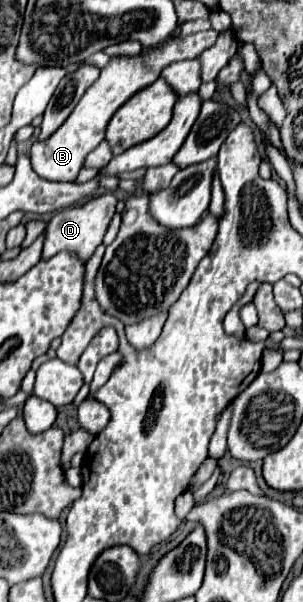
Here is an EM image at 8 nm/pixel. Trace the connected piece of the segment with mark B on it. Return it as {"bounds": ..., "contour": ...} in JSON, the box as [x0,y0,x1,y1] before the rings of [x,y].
{"bounds":[31,30,219,182],"contour":[[[217,30],[197,32],[187,38],[169,38],[161,46],[157,46],[149,52],[143,52],[135,58],[123,58],[123,60],[113,58],[101,70],[97,84],[93,84],[83,94],[83,98],[79,100],[79,104],[75,106],[71,116],[61,124],[61,128],[57,128],[57,132],[53,132],[53,136],[49,136],[49,140],[35,140],[33,142],[33,146],[31,146],[33,170],[41,178],[51,178],[57,182],[61,182],[65,178],[77,178],[79,170],[83,168],[85,156],[105,138],[105,126],[111,120],[111,116],[117,112],[117,108],[123,106],[135,92],[153,84],[159,78],[159,72],[167,64],[187,60],[187,58],[197,58],[205,48],[209,48],[217,42],[217,36],[219,36]]]}

